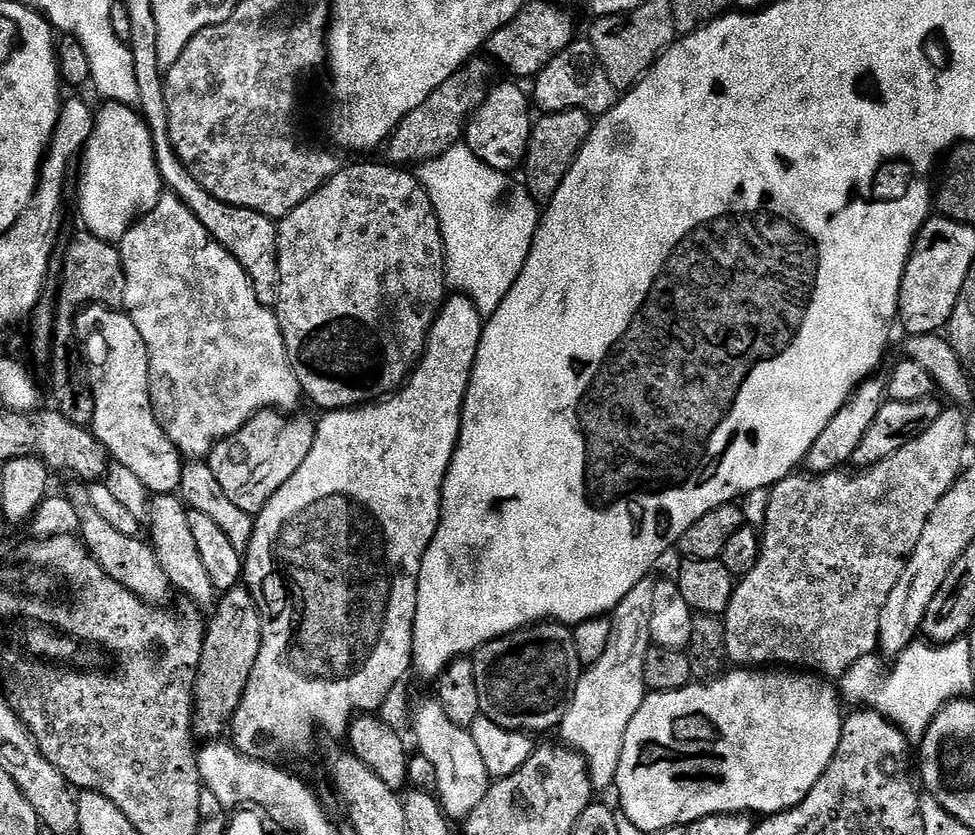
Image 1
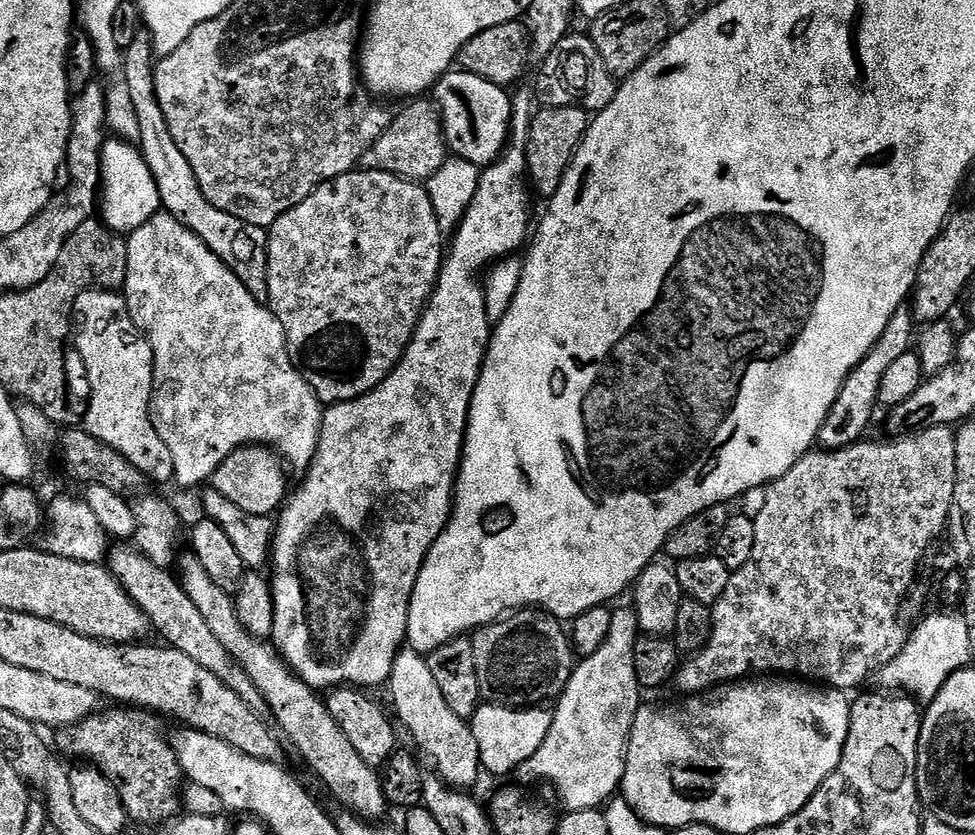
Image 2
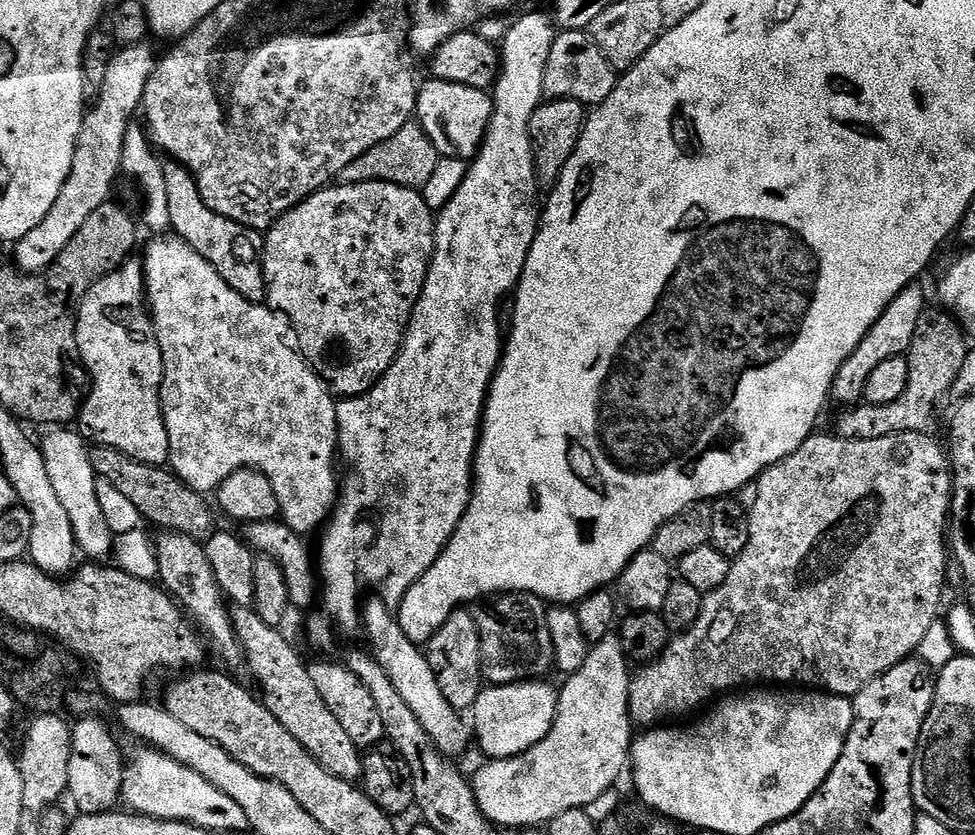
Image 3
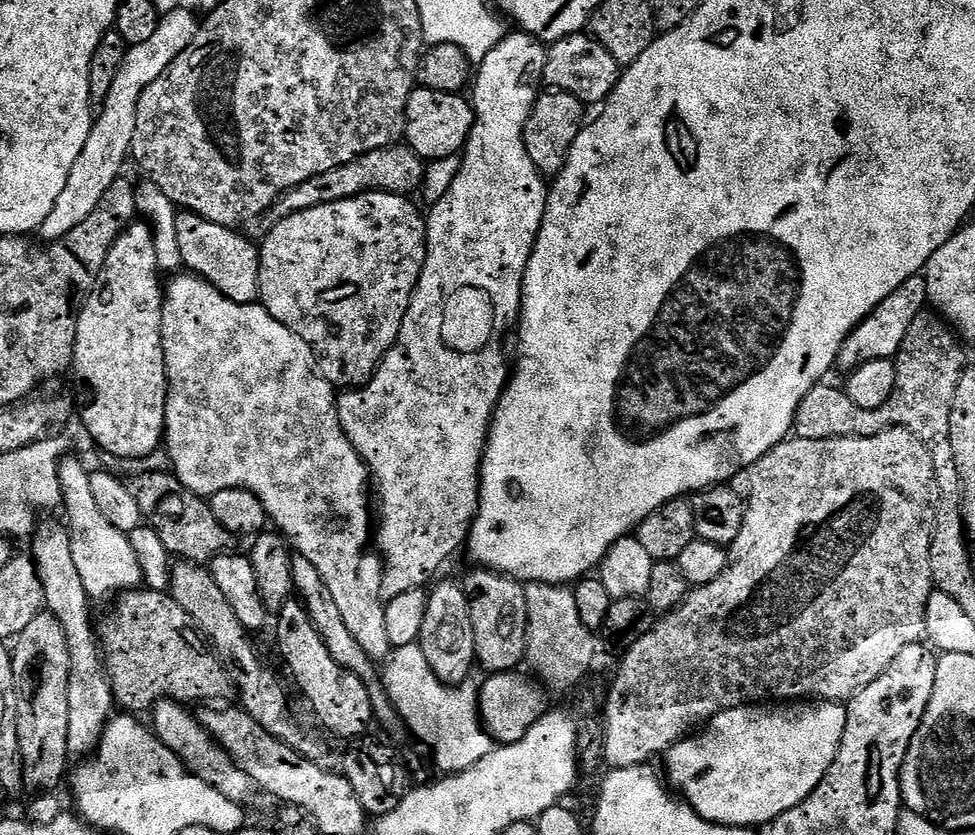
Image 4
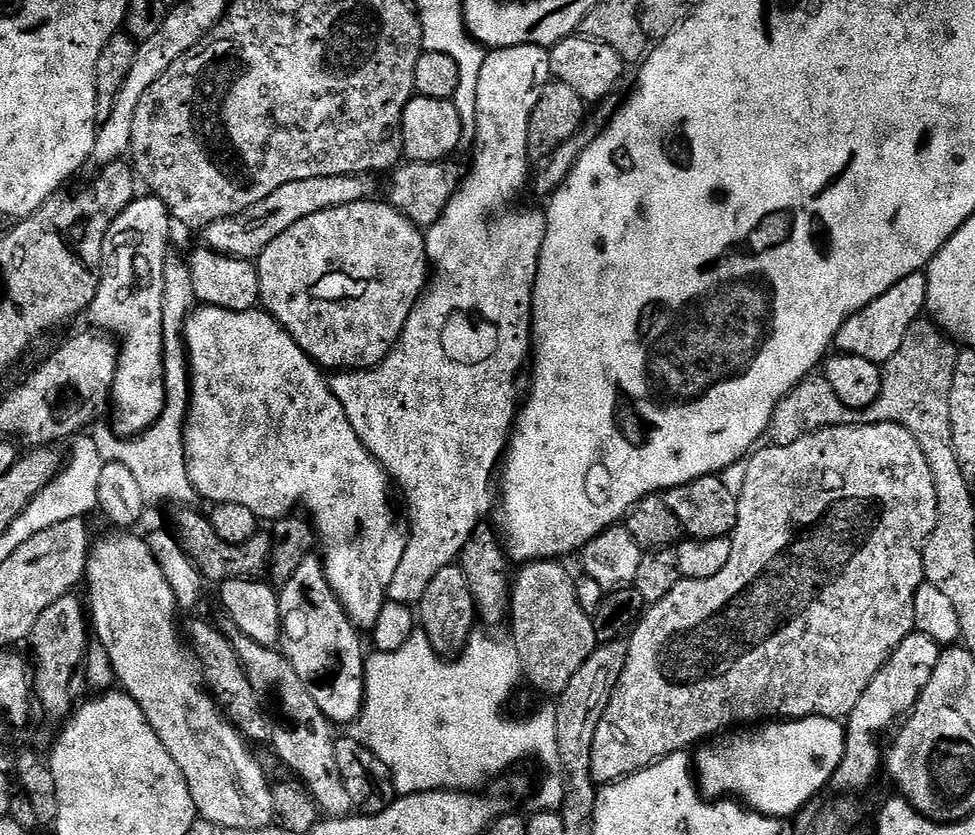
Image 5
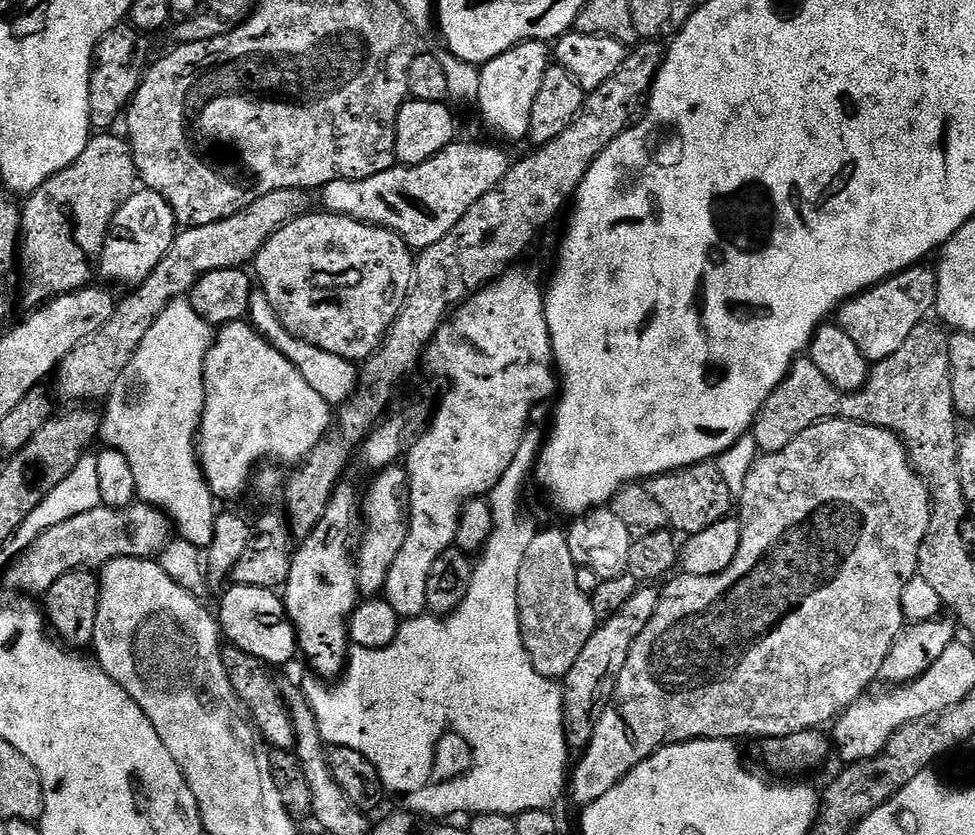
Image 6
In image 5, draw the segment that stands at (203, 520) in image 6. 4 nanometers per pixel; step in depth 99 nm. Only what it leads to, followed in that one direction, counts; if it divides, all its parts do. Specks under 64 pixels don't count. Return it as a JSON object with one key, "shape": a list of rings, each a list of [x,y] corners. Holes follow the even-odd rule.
{"shape":[[[170,254],[166,258],[164,267],[164,297],[162,298],[162,330],[164,331],[164,381],[166,382],[166,406],[154,422],[141,436],[129,436],[127,438],[116,435],[111,423],[96,422],[91,425],[90,435],[98,454],[102,454],[105,464],[117,464],[126,466],[134,474],[138,481],[138,487],[142,489],[142,498],[145,505],[152,504],[180,504],[176,506],[192,506],[197,503],[196,488],[190,482],[188,463],[184,453],[184,422],[188,417],[188,400],[192,396],[192,385],[188,370],[188,349],[184,346],[184,324],[188,321],[188,313],[193,311],[197,303],[194,294],[194,282],[190,282],[190,270],[185,257]]]}

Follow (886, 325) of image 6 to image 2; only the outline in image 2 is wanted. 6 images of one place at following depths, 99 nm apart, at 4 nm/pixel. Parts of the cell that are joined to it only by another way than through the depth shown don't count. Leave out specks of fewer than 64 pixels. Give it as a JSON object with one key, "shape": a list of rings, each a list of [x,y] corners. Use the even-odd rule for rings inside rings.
{"shape":[[[911,307],[899,308],[894,314],[894,318],[890,318],[890,326],[886,326],[886,330],[882,330],[882,338],[878,338],[878,342],[870,350],[870,354],[866,354],[866,358],[862,358],[862,362],[858,362],[858,366],[854,366],[854,370],[846,378],[838,398],[834,398],[834,406],[830,406],[830,414],[826,414],[820,427],[818,444],[821,449],[837,452],[843,448],[849,448],[851,444],[861,443],[865,439],[864,431],[871,426],[872,415],[875,414],[876,408],[878,409],[880,404],[878,386],[882,382],[882,377],[885,376],[886,369],[897,358],[902,358],[902,354],[913,351],[914,333],[917,328],[918,324],[914,319]]]}

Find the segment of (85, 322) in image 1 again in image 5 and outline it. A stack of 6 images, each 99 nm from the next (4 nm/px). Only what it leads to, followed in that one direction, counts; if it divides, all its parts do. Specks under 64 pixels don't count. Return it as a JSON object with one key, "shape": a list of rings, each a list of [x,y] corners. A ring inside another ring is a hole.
{"shape":[[[151,194],[141,195],[132,201],[130,206],[126,206],[126,210],[122,210],[122,214],[118,214],[118,218],[110,226],[110,230],[104,239],[102,246],[102,266],[100,267],[100,285],[98,286],[98,294],[94,294],[94,302],[89,306],[86,313],[86,320],[89,320],[93,329],[99,330],[104,334],[111,334],[120,345],[120,357],[118,358],[118,368],[114,374],[114,386],[110,397],[110,412],[112,408],[112,417],[110,423],[113,432],[118,436],[141,436],[150,426],[154,426],[154,422],[158,422],[158,418],[162,414],[162,410],[166,406],[166,382],[164,381],[164,331],[162,330],[162,298],[164,297],[164,267],[166,266],[166,258],[170,255],[168,248],[168,239],[172,236],[172,228],[174,229],[174,221],[168,214],[168,208],[156,196]]]}

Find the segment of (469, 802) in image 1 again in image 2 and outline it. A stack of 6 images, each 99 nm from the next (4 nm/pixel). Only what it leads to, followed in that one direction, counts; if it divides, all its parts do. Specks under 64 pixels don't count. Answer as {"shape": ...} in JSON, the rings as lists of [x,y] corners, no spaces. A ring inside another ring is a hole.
{"shape":[[[403,647],[396,655],[394,662],[394,670],[386,685],[387,691],[392,691],[392,704],[395,717],[399,723],[408,730],[409,734],[416,739],[416,744],[422,751],[428,755],[428,760],[433,764],[435,775],[445,780],[447,784],[451,784],[453,788],[461,790],[471,789],[471,784],[475,782],[479,776],[482,776],[480,766],[480,755],[478,754],[478,742],[474,742],[474,734],[472,733],[471,723],[462,718],[458,718],[458,714],[454,714],[454,710],[450,710],[450,706],[446,703],[446,698],[442,698],[442,690],[438,686],[438,682],[434,678],[434,673],[430,671],[427,659],[421,653],[415,652],[413,648]]]}

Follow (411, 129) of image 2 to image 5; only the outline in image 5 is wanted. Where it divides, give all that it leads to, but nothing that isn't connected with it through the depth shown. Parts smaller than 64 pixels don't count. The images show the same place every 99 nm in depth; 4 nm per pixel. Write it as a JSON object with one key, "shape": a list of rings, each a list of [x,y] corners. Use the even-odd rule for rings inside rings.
{"shape":[[[371,175],[335,176],[334,178],[306,178],[302,182],[286,182],[286,186],[274,190],[262,198],[262,202],[254,202],[250,210],[242,210],[242,214],[234,214],[230,218],[222,218],[208,228],[203,229],[203,243],[215,252],[233,256],[239,260],[259,261],[262,250],[278,238],[294,222],[302,222],[302,218],[310,218],[310,214],[322,214],[322,210],[334,210],[338,206],[346,206],[350,202],[367,200],[375,197],[376,184]]]}

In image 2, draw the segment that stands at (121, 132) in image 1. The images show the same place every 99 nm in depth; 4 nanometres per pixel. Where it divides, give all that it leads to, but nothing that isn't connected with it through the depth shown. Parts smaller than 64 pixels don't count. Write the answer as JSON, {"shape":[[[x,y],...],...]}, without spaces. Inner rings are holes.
{"shape":[[[105,139],[100,155],[100,178],[102,181],[102,219],[110,230],[121,234],[130,234],[138,230],[155,212],[161,211],[162,205],[158,186],[146,166],[139,147],[125,140]]]}

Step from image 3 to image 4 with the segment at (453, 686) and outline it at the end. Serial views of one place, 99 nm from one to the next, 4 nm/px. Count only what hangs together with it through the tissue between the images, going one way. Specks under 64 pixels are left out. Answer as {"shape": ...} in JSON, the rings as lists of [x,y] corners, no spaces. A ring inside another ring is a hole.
{"shape":[[[444,580],[441,584],[433,583],[428,597],[426,618],[422,622],[418,641],[426,662],[444,684],[459,686],[469,683],[468,675],[472,667],[477,667],[476,647],[474,646],[474,622],[470,622],[470,597],[464,592],[463,583]]]}

